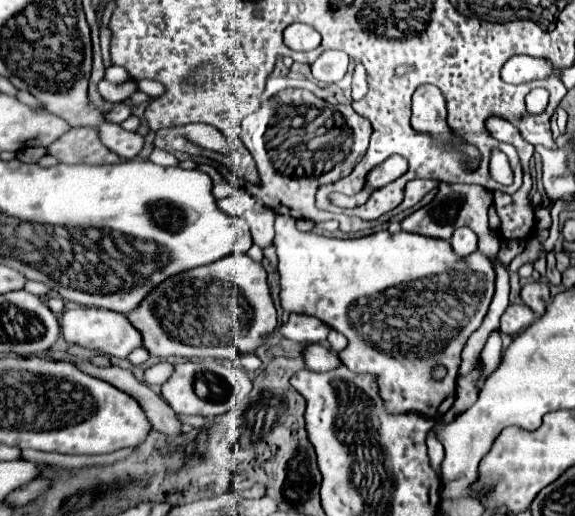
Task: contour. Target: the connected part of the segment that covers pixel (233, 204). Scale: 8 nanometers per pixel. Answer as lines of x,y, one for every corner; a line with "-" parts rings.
237,189
233,195
217,201
217,205
219,205
227,215
231,215
231,217
235,217
235,219
241,219
241,217
245,215
245,211
247,211
249,207
253,207
255,203
257,203
257,199
255,199
249,191
245,191
245,189

